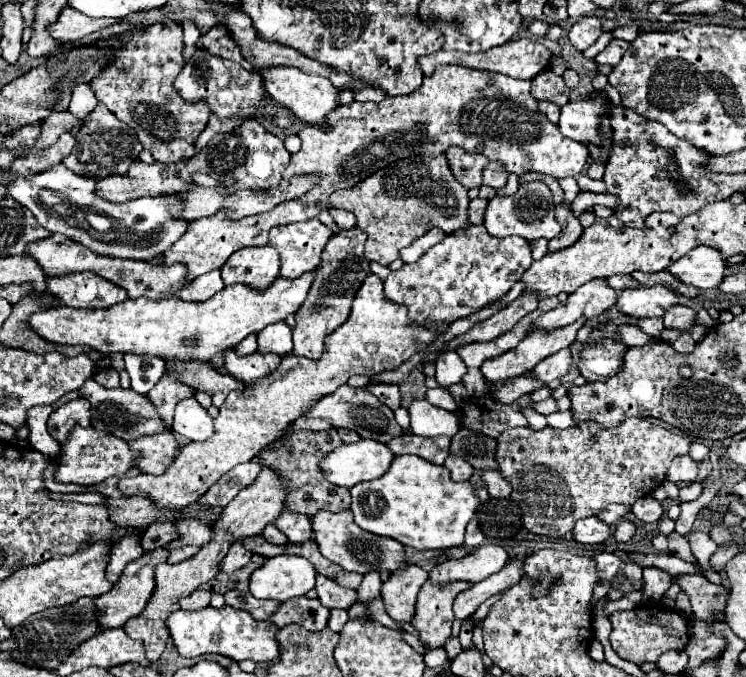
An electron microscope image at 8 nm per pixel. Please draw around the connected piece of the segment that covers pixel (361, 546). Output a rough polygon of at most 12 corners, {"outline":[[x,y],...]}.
{"outline":[[351,511],[311,517],[315,543],[347,571],[403,567],[405,549]]}

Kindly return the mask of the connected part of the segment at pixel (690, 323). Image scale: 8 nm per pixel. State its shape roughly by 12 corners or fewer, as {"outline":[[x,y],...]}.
{"outline":[[685,305],[663,315],[665,327],[691,331],[697,311]]}

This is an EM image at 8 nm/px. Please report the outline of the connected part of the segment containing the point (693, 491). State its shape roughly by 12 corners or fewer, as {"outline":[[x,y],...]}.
{"outline":[[701,481],[681,487],[679,499],[693,501],[703,491]]}

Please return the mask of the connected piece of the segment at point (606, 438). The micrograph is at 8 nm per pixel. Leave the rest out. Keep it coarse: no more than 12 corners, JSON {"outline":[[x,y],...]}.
{"outline":[[649,419],[497,439],[523,525],[633,505],[689,441]]}

